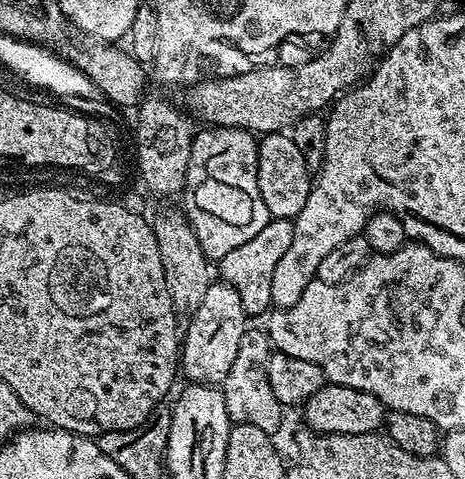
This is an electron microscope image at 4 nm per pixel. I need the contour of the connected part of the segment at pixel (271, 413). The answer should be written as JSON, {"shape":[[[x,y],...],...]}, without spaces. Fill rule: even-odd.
{"shape":[[[245,328],[242,340],[238,343],[238,356],[230,366],[230,375],[226,375],[222,383],[222,392],[229,422],[258,427],[269,435],[276,435],[284,421],[285,410],[280,401],[274,399],[274,391],[270,388],[270,375],[266,375],[266,363],[272,352],[272,343],[263,328]]]}

